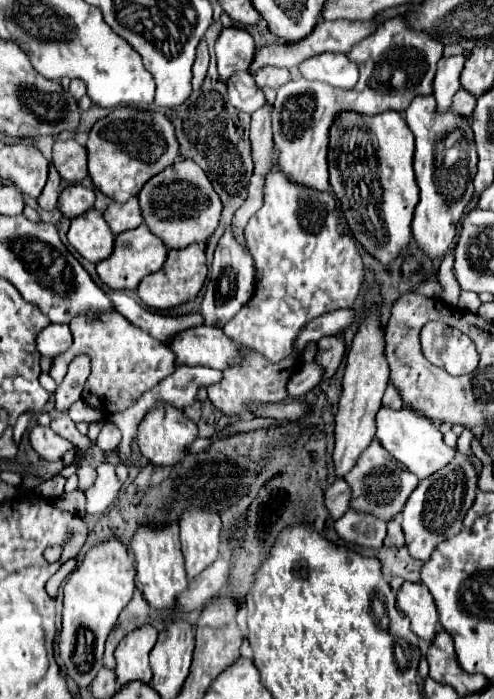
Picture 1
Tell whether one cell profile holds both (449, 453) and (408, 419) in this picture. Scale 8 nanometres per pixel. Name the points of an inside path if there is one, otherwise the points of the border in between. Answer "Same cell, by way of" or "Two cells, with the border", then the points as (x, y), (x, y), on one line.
Same cell, by way of (427, 438)

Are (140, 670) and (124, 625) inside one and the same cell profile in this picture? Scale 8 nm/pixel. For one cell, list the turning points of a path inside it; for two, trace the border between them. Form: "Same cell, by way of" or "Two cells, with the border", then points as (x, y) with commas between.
Two cells, with the border (114, 669), (116, 666), (114, 653), (119, 642), (131, 630), (145, 625), (148, 621)

